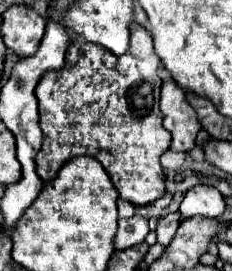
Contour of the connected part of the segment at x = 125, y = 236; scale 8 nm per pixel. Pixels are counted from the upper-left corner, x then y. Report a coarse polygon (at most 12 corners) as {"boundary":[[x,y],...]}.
{"boundary":[[120,218],[116,250],[146,240],[146,218]]}

